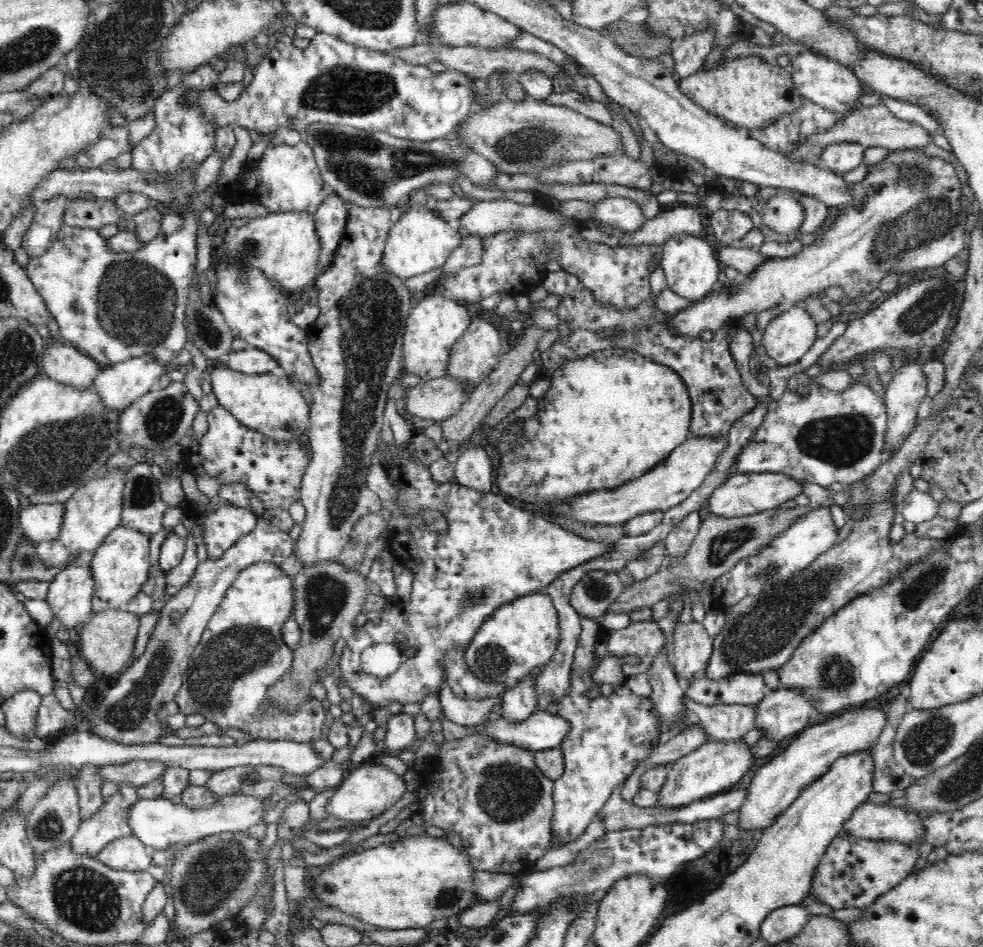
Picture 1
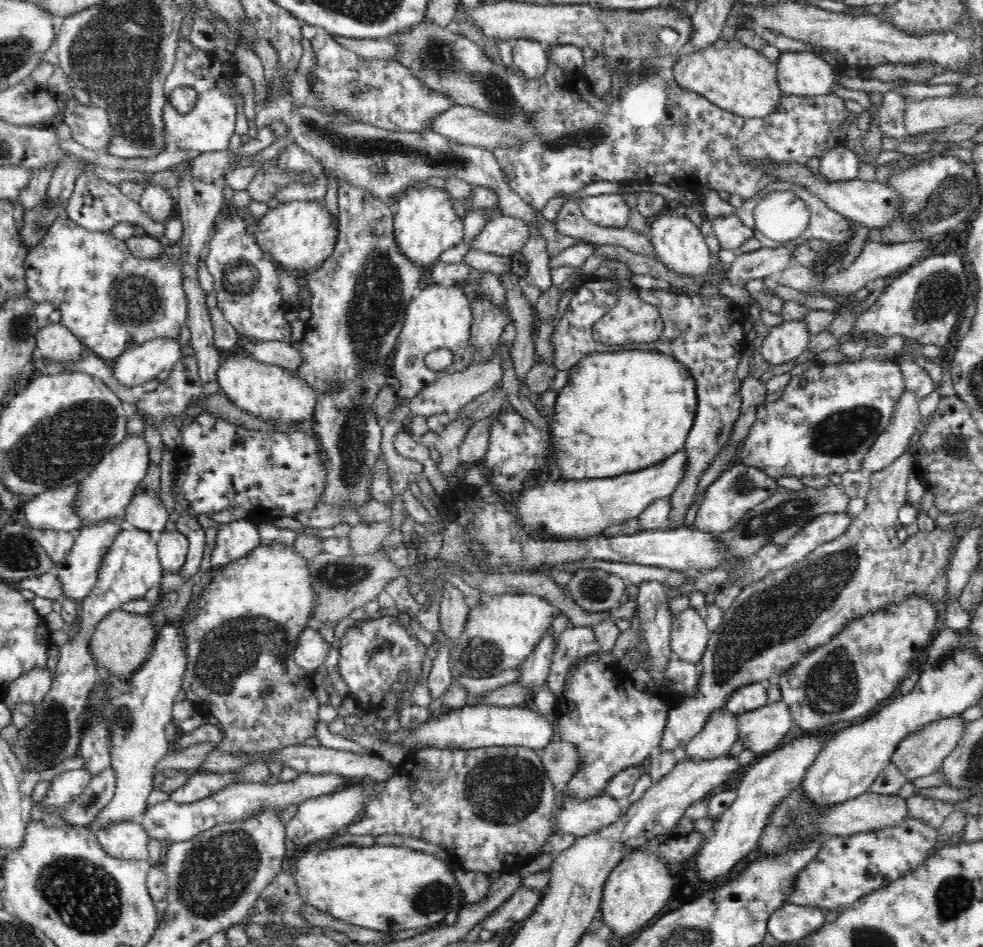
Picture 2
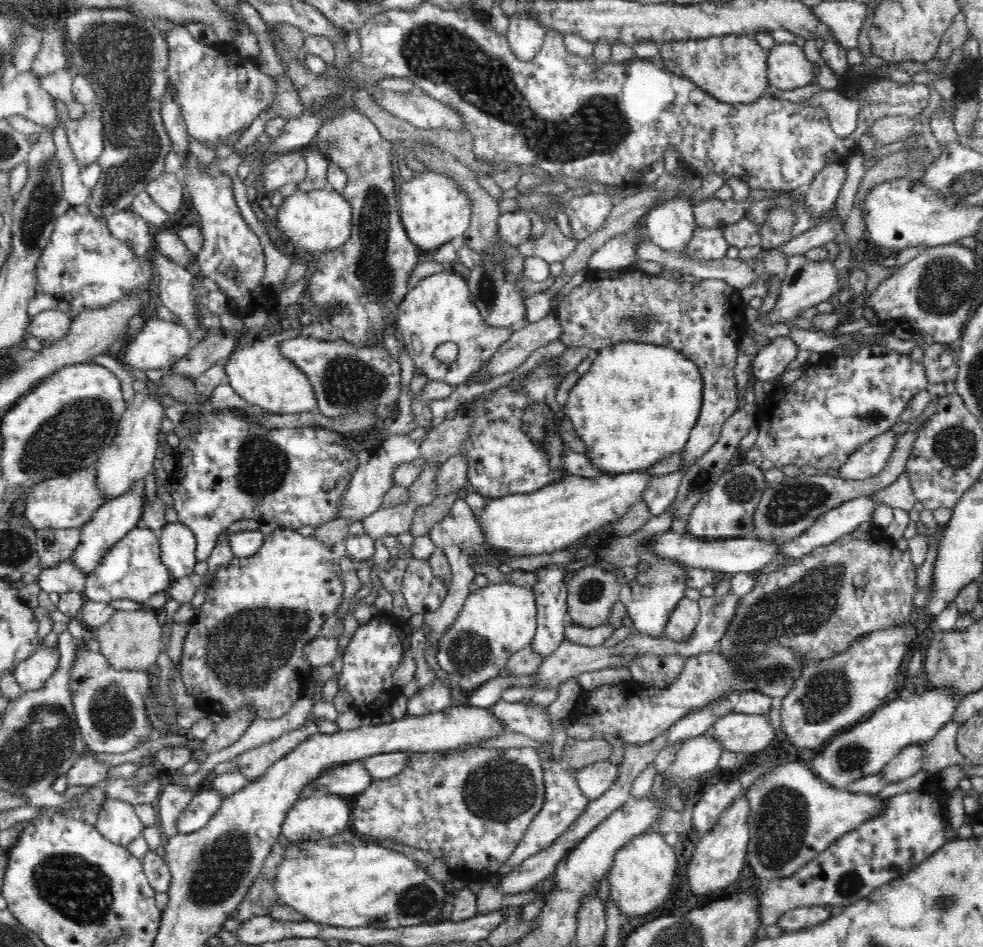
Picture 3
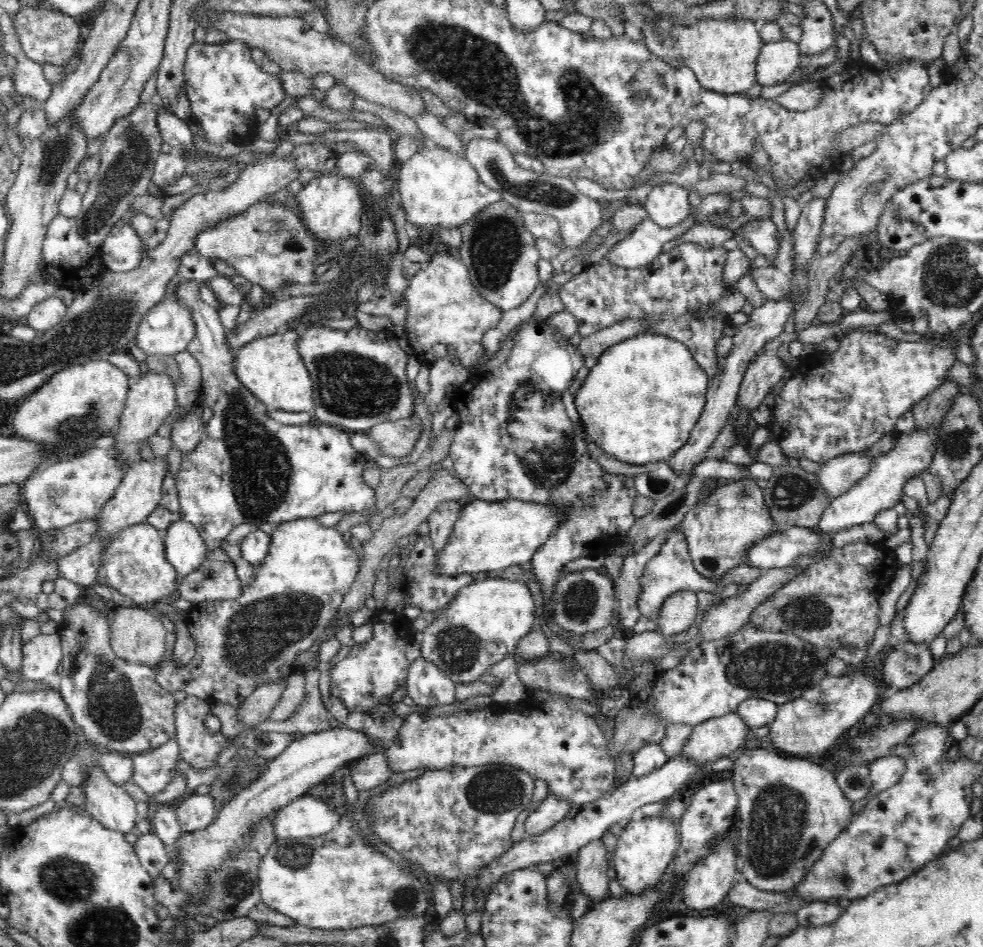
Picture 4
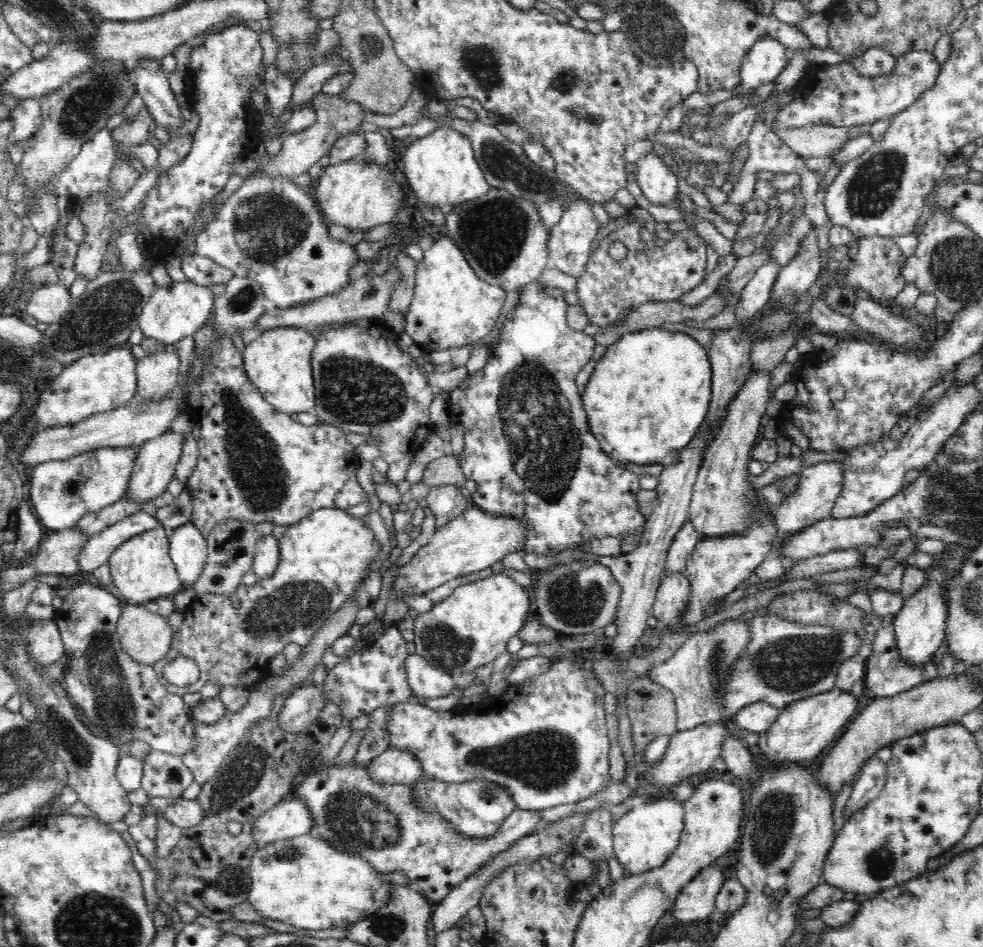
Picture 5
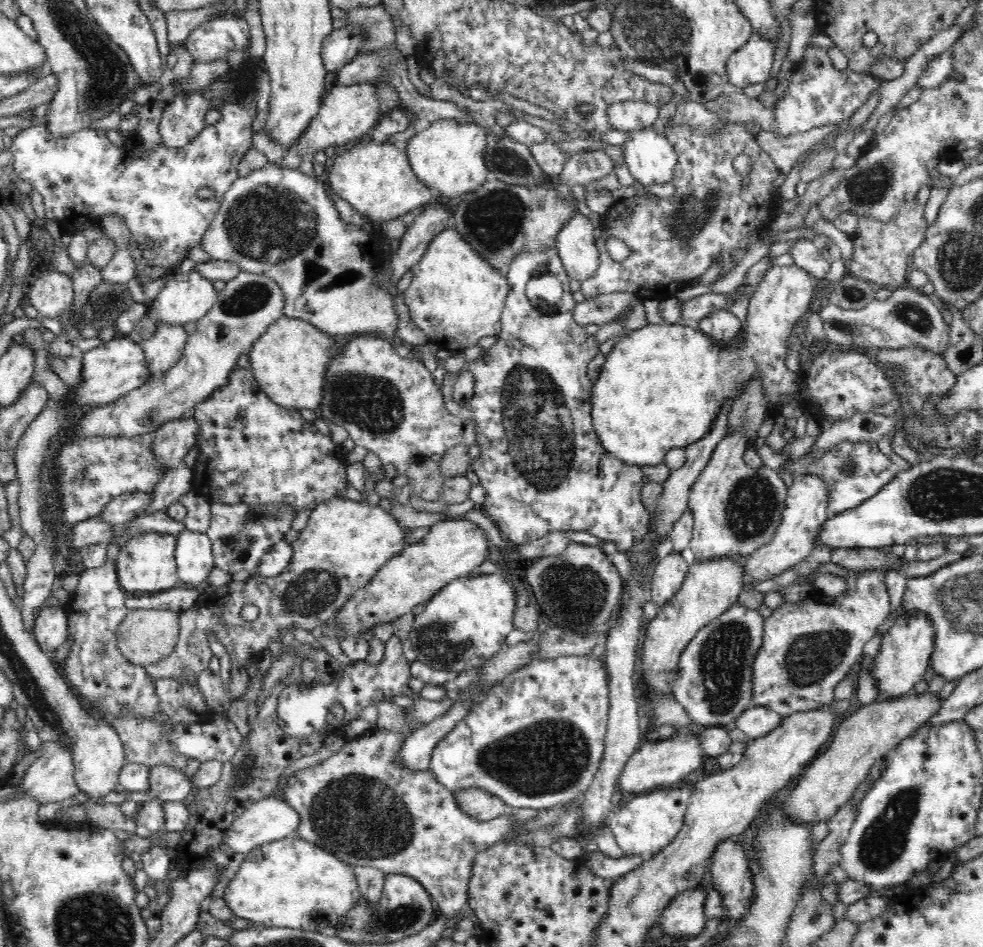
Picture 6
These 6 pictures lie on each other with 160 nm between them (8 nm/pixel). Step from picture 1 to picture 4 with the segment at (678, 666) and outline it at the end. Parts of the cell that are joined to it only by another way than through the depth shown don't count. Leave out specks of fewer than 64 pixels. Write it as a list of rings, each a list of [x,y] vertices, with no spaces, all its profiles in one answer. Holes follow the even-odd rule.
[[[684,590],[672,594],[656,618],[656,630],[666,636],[686,632],[696,622],[698,600],[696,591]]]

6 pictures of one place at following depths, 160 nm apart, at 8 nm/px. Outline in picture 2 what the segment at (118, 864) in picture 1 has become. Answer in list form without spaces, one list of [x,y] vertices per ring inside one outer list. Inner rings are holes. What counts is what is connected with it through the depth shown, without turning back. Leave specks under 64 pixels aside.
[[[138,820],[110,825],[97,832],[100,846],[109,857],[148,861],[148,835]]]

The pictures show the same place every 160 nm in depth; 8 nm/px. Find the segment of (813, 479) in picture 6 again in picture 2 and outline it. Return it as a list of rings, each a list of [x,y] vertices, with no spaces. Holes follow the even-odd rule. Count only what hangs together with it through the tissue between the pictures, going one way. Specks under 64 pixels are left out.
[[[904,388],[900,398],[894,402],[892,418],[886,430],[877,436],[870,454],[864,460],[863,473],[879,472],[895,462],[909,446],[920,423],[919,398],[909,388]]]

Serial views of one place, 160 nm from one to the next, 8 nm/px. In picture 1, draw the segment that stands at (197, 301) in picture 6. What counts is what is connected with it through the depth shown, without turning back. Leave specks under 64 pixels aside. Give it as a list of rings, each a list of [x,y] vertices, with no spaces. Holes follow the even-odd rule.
[[[145,354],[141,357],[131,358],[115,365],[105,366],[95,378],[93,390],[98,393],[100,401],[104,403],[104,409],[119,414],[134,404],[141,396],[148,394],[148,391],[157,388],[158,378],[168,372],[168,368],[160,365],[160,361],[152,359],[152,355]]]

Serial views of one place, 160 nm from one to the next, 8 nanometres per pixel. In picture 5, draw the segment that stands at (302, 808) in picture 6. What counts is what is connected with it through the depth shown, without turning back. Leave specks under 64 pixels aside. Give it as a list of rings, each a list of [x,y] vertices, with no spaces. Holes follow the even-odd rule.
[[[350,762],[344,768],[327,767],[321,772],[312,771],[303,775],[296,782],[293,789],[293,796],[303,800],[308,805],[309,811],[313,816],[312,834],[325,838],[332,846],[350,854],[358,854],[364,860],[368,860],[370,864],[383,874],[394,872],[394,870],[402,870],[406,876],[415,884],[427,900],[434,900],[439,903],[448,896],[448,893],[464,881],[466,876],[470,876],[472,872],[476,872],[500,852],[508,849],[516,840],[520,840],[523,836],[534,833],[543,822],[543,810],[522,810],[516,809],[500,827],[500,830],[490,838],[485,839],[468,839],[458,835],[448,821],[438,817],[438,815],[430,815],[430,813],[422,813],[414,801],[412,801],[411,785],[404,784],[378,784],[374,783],[368,777],[366,767],[354,767],[354,763]]]

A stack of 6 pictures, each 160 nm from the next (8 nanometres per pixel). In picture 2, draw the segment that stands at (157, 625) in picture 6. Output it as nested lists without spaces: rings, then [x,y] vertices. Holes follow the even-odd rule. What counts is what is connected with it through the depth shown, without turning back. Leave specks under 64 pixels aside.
[[[123,609],[113,611],[97,624],[89,644],[90,654],[110,674],[123,677],[138,670],[148,658],[156,640],[157,630],[149,615],[132,614]]]

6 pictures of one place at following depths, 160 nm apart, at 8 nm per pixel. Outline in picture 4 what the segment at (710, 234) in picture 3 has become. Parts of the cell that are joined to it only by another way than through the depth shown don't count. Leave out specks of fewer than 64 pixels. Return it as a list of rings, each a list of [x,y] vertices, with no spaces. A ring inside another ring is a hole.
[[[691,242],[678,243],[670,251],[660,254],[650,265],[642,268],[624,268],[602,259],[596,264],[586,265],[578,276],[560,286],[559,298],[563,302],[563,310],[574,316],[574,320],[578,323],[576,333],[582,338],[623,320],[644,319],[646,328],[640,333],[652,333],[676,339],[688,347],[694,360],[707,374],[707,393],[709,393],[720,358],[716,354],[718,340],[724,336],[724,328],[732,325],[728,314],[715,312],[715,304],[730,291],[729,286],[724,285],[722,277],[727,260],[728,256],[722,248],[708,251],[702,245]]]

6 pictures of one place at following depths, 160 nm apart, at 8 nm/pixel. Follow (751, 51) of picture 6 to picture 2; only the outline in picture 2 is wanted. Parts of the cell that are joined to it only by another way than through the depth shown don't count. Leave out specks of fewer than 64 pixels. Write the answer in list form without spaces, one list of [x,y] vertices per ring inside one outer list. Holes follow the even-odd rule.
[[[811,49],[804,52],[784,52],[777,64],[777,79],[780,90],[784,96],[794,95],[799,97],[824,96],[834,94],[833,88],[839,85],[841,70],[830,65],[826,60],[814,53]]]

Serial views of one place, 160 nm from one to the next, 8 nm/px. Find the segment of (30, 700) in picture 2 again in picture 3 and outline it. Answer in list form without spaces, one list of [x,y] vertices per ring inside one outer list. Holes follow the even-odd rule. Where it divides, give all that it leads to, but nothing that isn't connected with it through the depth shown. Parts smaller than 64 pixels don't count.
[[[40,648],[28,657],[24,662],[20,662],[13,670],[14,677],[23,692],[40,690],[46,681],[54,674],[58,666],[60,653],[58,649]]]

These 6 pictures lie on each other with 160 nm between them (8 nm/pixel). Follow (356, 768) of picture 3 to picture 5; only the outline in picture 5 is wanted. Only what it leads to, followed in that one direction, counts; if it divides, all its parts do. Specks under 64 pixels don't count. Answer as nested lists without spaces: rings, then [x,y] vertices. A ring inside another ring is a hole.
[[[392,748],[373,758],[366,771],[374,783],[384,785],[412,785],[424,775],[412,753]]]

